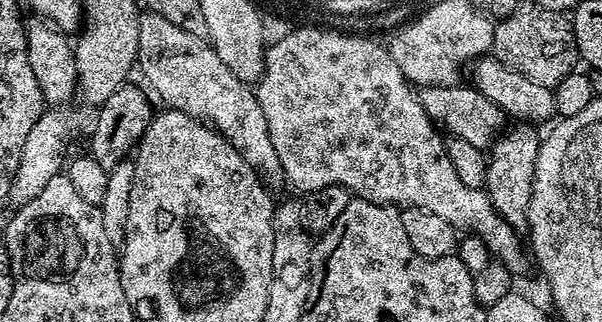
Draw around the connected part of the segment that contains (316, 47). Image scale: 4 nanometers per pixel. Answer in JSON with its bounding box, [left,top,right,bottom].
[256,24,531,276]

